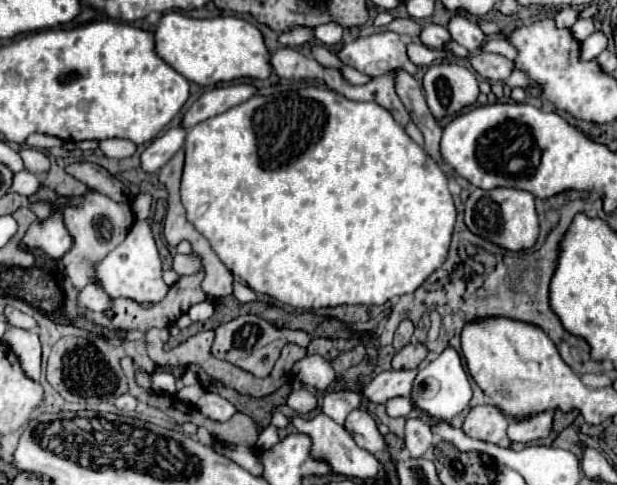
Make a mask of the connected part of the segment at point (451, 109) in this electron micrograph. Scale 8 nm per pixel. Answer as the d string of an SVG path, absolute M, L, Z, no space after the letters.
M458 63L432 65L424 75L426 101L436 121L446 115L456 115L478 99L476 75Z

